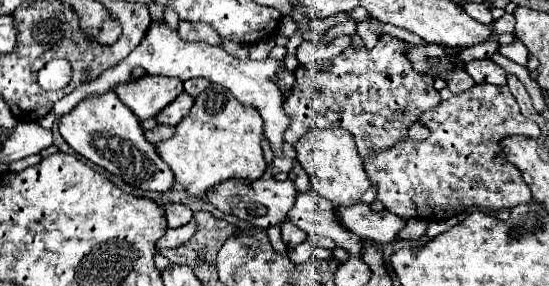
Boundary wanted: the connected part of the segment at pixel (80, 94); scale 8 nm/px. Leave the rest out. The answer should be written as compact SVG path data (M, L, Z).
M155 20L151 22L151 26L149 26L145 38L141 40L141 44L125 60L121 60L117 66L111 66L109 70L105 70L99 78L95 78L91 82L85 82L83 86L77 86L77 90L73 90L71 94L67 94L59 102L55 102L53 104L53 114L61 118L69 110L73 110L73 106L77 102L81 102L85 96L105 94L107 90L115 88L117 84L127 82L131 78L133 68L137 68L137 66L141 66L149 74L167 74L167 76L177 76L181 80L205 78L211 84L225 86L241 104L253 106L261 114L261 118L265 120L265 136L271 142L271 150L273 150L275 156L281 156L283 132L291 124L291 118L289 118L289 114L285 114L285 108L283 108L283 100L285 100L283 92L271 80L275 70L281 66L281 62L273 60L273 58L267 58L267 60L261 60L261 62L239 60L239 58L227 54L219 46L209 46L205 42L185 42L185 40L179 38L177 30L171 30L165 22L155 22Z

